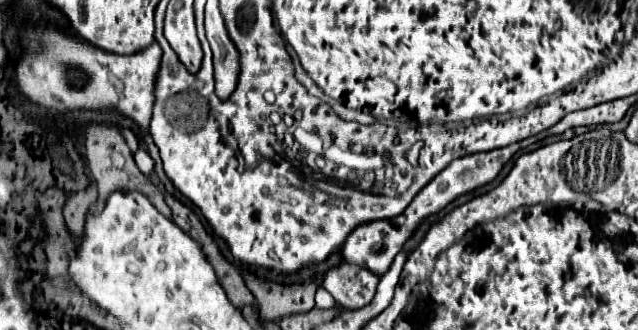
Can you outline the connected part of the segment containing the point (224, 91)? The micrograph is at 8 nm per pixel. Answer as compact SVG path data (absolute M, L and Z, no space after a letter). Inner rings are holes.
M213 64L213 68L215 68L215 94L221 100L227 100L237 86L239 64Z

